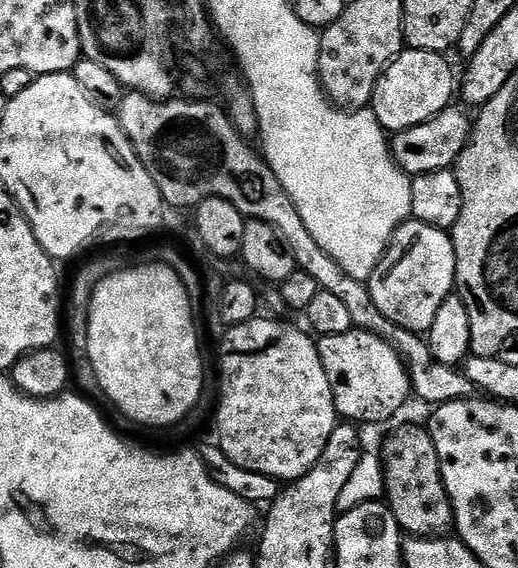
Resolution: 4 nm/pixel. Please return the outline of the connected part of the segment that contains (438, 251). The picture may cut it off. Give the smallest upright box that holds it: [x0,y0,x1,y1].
[367,218,456,334]

